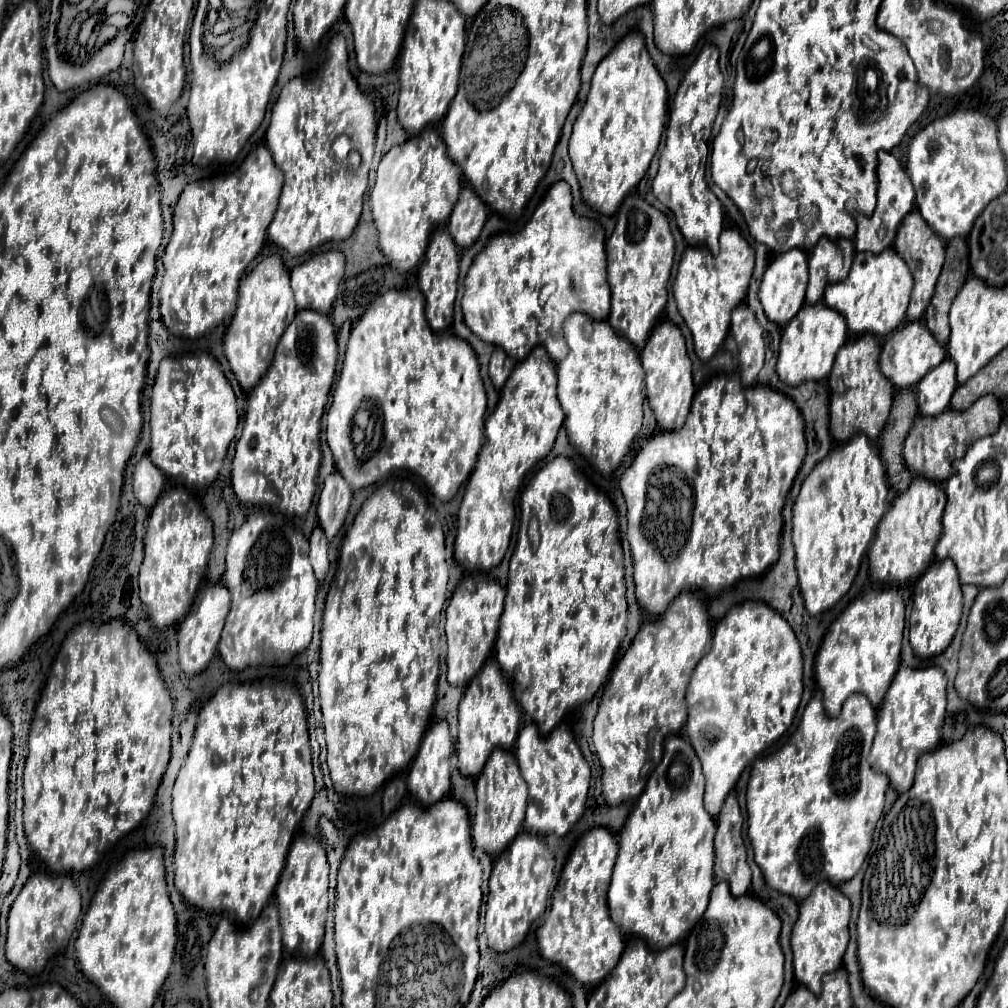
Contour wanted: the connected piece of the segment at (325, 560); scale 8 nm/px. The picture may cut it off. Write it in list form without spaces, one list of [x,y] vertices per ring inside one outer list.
[[[315,527],[311,533],[311,551],[309,551],[309,559],[315,571],[315,577],[319,581],[319,585],[325,581],[327,571],[329,571],[329,557],[327,557],[327,539],[321,527]]]

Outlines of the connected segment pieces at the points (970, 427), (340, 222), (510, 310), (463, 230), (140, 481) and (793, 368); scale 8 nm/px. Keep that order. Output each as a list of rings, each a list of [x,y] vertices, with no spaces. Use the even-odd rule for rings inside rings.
[[[985,395],[985,397],[977,399],[965,411],[947,409],[945,413],[941,413],[933,419],[919,415],[905,441],[905,449],[903,449],[905,463],[907,463],[909,471],[913,471],[913,475],[925,477],[935,483],[943,483],[945,479],[949,479],[949,475],[953,475],[953,461],[961,459],[961,455],[965,455],[969,443],[973,443],[973,439],[981,439],[989,433],[993,435],[993,431],[999,429],[1001,421],[1003,421],[1003,407],[1001,407],[1001,401],[993,395]]]
[[[341,35],[333,37],[329,43],[329,57],[319,69],[319,75],[311,81],[301,79],[299,85],[289,81],[271,109],[271,125],[265,143],[275,165],[285,173],[279,207],[269,227],[269,239],[275,245],[297,257],[321,243],[351,237],[367,191],[375,127],[373,103],[347,69],[345,41]],[[339,135],[351,137],[355,151],[361,155],[359,169],[347,169],[347,165],[333,157],[331,145]]]
[[[565,181],[555,183],[541,205],[535,209],[527,225],[513,233],[491,237],[485,249],[475,257],[467,277],[463,295],[463,315],[467,327],[485,343],[505,349],[515,361],[523,361],[533,347],[545,347],[549,357],[559,363],[565,357],[565,339],[561,325],[567,315],[579,311],[597,321],[609,315],[609,283],[605,279],[605,233],[603,227],[575,215],[571,207],[571,189]]]
[[[465,185],[461,191],[461,199],[457,201],[457,207],[453,209],[453,215],[447,223],[447,231],[459,249],[471,247],[481,237],[487,213],[489,211],[485,203],[481,203],[471,187]]]
[[[145,455],[133,473],[133,491],[137,501],[145,507],[151,509],[153,503],[159,499],[159,495],[165,489],[165,475],[161,475],[161,471],[153,465],[153,461],[149,459],[149,455]]]
[[[823,301],[817,305],[803,305],[803,309],[783,329],[781,349],[779,349],[779,359],[777,359],[777,373],[781,381],[797,387],[807,381],[827,379],[835,363],[837,351],[845,345],[847,337],[849,337],[849,331],[847,331],[845,319],[837,311],[825,307]]]

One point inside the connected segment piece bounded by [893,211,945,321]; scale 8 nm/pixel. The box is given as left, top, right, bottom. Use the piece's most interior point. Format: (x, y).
(923, 250)

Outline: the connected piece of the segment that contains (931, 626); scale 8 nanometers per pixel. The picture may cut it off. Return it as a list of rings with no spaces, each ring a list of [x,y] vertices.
[[[951,559],[933,561],[929,565],[929,569],[915,583],[913,603],[915,605],[909,623],[909,643],[913,647],[915,657],[927,659],[927,657],[941,655],[953,641],[953,635],[957,633],[961,621],[961,609],[963,609],[961,583],[959,583],[955,563]]]

